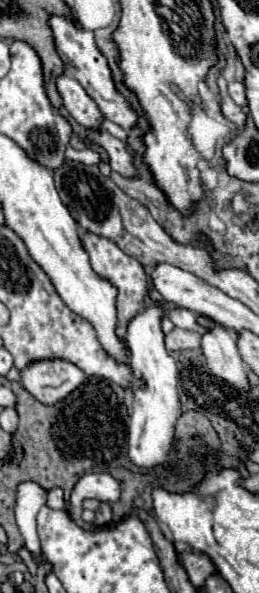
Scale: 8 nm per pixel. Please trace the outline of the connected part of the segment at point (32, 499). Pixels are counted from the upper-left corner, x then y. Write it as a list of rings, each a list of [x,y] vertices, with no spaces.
[[[20,482],[16,488],[16,524],[26,542],[26,548],[34,556],[42,556],[40,540],[36,536],[36,514],[46,504],[46,490],[36,482]]]

